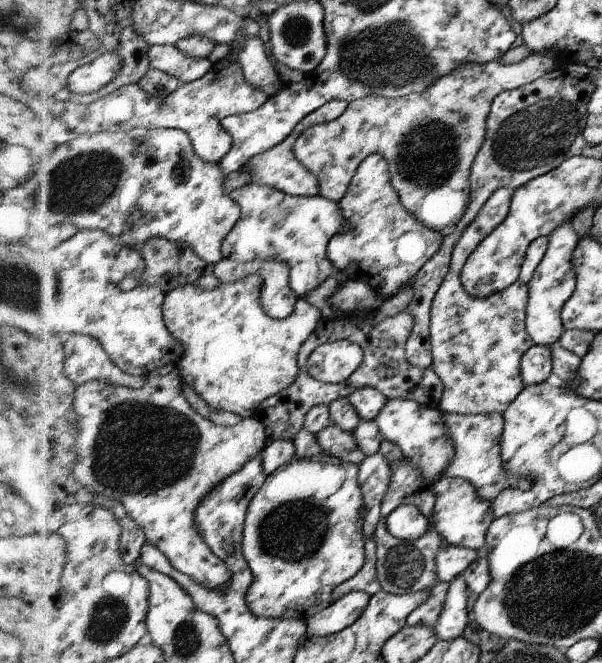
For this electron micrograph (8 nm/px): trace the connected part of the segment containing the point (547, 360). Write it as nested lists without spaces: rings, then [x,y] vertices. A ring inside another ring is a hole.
[[[534,345],[522,358],[522,377],[525,386],[546,382],[551,374],[552,353],[549,345]]]

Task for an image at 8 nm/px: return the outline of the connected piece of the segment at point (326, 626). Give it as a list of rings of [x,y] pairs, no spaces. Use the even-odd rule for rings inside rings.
[[[352,591],[306,621],[307,634],[316,638],[332,636],[355,623],[367,608],[371,597],[367,592]]]

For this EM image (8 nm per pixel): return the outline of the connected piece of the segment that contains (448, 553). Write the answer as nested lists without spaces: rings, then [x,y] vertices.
[[[450,546],[450,548],[442,548],[436,554],[436,572],[438,572],[438,580],[440,582],[449,582],[454,580],[456,576],[463,574],[464,570],[474,564],[478,558],[478,550]]]

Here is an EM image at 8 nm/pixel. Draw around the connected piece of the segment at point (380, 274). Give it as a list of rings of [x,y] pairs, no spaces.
[[[370,154],[362,160],[349,183],[347,195],[338,204],[343,209],[344,220],[348,222],[350,230],[340,232],[335,237],[330,248],[331,263],[339,271],[345,272],[348,278],[371,284],[376,293],[390,300],[406,286],[406,282],[414,281],[424,264],[440,250],[444,233],[424,226],[404,208],[392,186],[388,162],[381,154]]]

